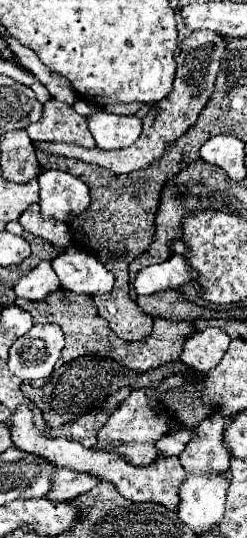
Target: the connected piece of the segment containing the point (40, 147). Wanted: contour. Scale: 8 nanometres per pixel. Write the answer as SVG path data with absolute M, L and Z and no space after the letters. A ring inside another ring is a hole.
M195 31L195 33L191 33L189 39L183 41L181 55L177 57L177 77L173 83L173 91L165 99L161 99L149 107L149 111L143 117L143 131L141 131L139 139L135 141L135 147L131 145L127 149L117 149L117 151L101 151L97 147L83 149L83 147L71 145L71 143L33 143L33 147L37 151L45 151L49 155L95 163L95 165L101 165L115 173L131 173L141 167L147 167L149 163L153 163L155 159L161 157L161 153L167 149L167 145L171 141L181 137L197 121L199 111L205 107L209 95L213 93L213 83L215 83L219 67L221 67L225 45L227 45L225 39L215 31ZM193 55L195 55L195 61L193 61L195 65L187 63L189 57L193 59Z

